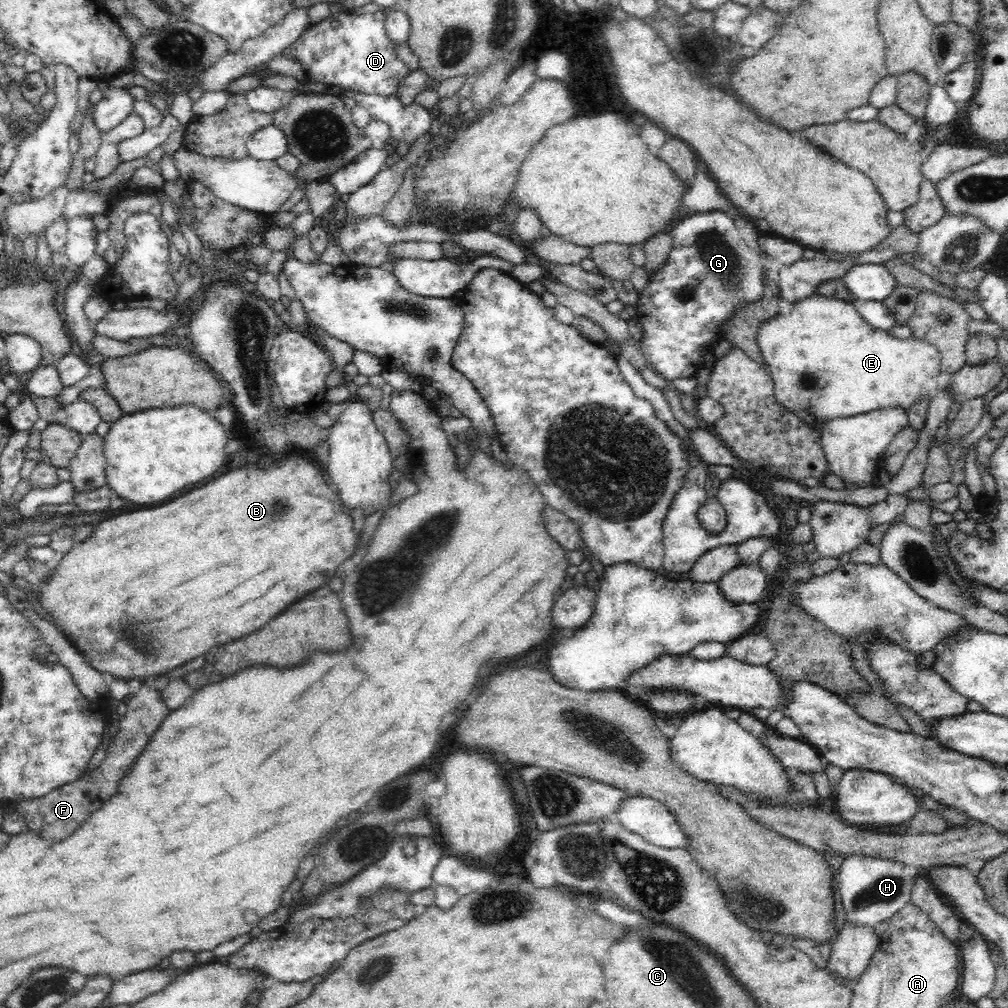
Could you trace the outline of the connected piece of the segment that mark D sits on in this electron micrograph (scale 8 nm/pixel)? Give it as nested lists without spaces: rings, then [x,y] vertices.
[[[342,9],[311,25],[289,44],[283,55],[302,64],[308,80],[336,85],[351,94],[398,96],[398,86],[410,74],[410,68],[396,55],[398,43],[388,37],[383,9],[355,14]]]

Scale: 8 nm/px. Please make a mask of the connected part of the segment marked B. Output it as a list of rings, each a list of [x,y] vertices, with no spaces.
[[[290,452],[290,454],[282,456],[280,460],[270,462],[268,466],[248,464],[248,466],[242,466],[242,468],[234,468],[234,470],[230,470],[230,472],[218,476],[216,480],[212,480],[212,482],[208,482],[208,484],[204,484],[204,486],[200,486],[200,488],[196,488],[196,490],[192,490],[192,492],[188,492],[188,494],[184,494],[184,496],[180,496],[180,498],[168,502],[168,504],[158,506],[158,508],[144,508],[144,510],[136,510],[136,512],[124,512],[124,514],[118,514],[118,516],[98,521],[98,524],[94,526],[92,536],[88,536],[88,538],[86,538],[84,542],[80,542],[80,544],[75,543],[75,545],[57,561],[57,565],[52,567],[52,574],[39,584],[39,592],[37,592],[38,599],[35,604],[38,604],[38,607],[41,606],[42,611],[44,610],[52,616],[54,626],[72,642],[72,646],[86,658],[86,662],[88,662],[92,668],[96,668],[96,670],[100,670],[100,672],[108,672],[108,674],[112,674],[116,679],[122,678],[122,681],[128,680],[129,682],[130,678],[139,678],[141,681],[151,682],[153,679],[159,677],[159,675],[166,675],[172,668],[186,664],[190,658],[198,658],[198,656],[206,654],[214,644],[226,644],[226,642],[232,642],[232,640],[236,640],[236,638],[240,638],[240,636],[246,636],[246,634],[258,630],[260,626],[264,626],[266,622],[270,622],[274,614],[282,612],[284,608],[288,608],[292,603],[303,599],[308,593],[315,591],[317,588],[323,587],[325,584],[328,586],[329,582],[326,578],[328,578],[328,576],[330,576],[330,578],[332,578],[332,576],[338,576],[336,568],[338,568],[346,558],[350,558],[350,556],[354,554],[356,546],[358,546],[358,532],[354,532],[354,516],[352,516],[352,510],[344,508],[344,504],[340,502],[338,492],[330,490],[330,486],[328,486],[328,482],[326,482],[326,470],[324,471],[320,468],[316,460],[308,458],[306,454]]]

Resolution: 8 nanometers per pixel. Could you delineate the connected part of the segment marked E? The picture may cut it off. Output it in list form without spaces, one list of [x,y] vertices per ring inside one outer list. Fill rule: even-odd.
[[[818,294],[793,303],[789,314],[778,314],[757,332],[757,346],[774,379],[774,397],[808,425],[819,428],[827,420],[857,418],[878,408],[908,410],[916,400],[934,398],[942,388],[940,362],[944,355],[926,340],[896,338],[889,331],[875,330],[854,308],[854,303]]]

